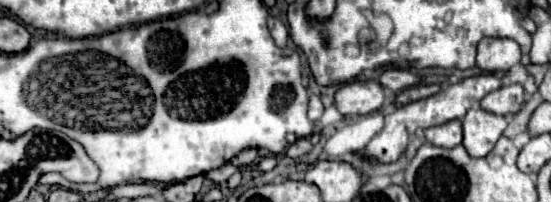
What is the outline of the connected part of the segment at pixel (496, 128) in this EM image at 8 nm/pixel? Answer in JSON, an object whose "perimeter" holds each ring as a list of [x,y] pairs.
{"perimeter":[[[472,108],[462,118],[462,126],[464,126],[462,144],[464,144],[466,152],[474,158],[480,158],[480,156],[486,156],[494,148],[494,144],[506,130],[508,122],[504,116],[490,114],[482,108]]]}

